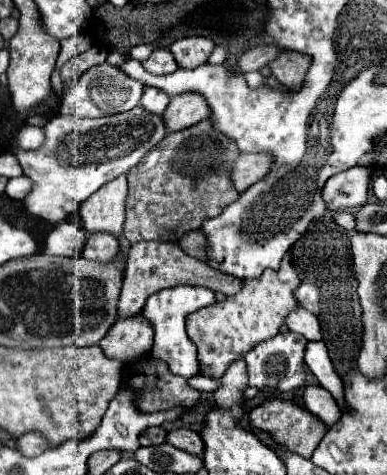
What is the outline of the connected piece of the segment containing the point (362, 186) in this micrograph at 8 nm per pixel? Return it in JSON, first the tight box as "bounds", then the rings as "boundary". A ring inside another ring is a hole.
{"bounds":[323,167,371,211],"boundary":[[[351,167],[333,175],[323,187],[323,199],[329,211],[361,207],[367,203],[367,187],[371,181],[369,167]]]}

